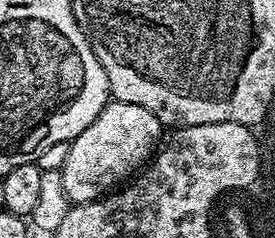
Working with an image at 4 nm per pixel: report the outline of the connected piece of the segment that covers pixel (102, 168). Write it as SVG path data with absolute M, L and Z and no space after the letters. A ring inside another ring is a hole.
M112 100L68 145L66 162L60 167L62 186L72 204L85 204L107 196L117 186L135 177L149 163L161 143L162 125L142 106ZM128 176L128 177L127 177Z

